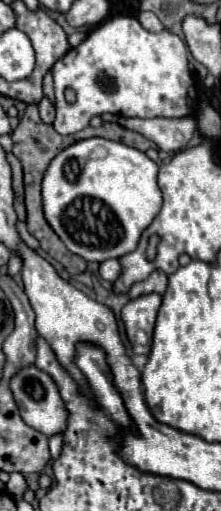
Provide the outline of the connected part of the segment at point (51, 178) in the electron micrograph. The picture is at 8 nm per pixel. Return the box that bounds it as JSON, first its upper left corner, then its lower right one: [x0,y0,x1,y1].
[43,137,161,263]

